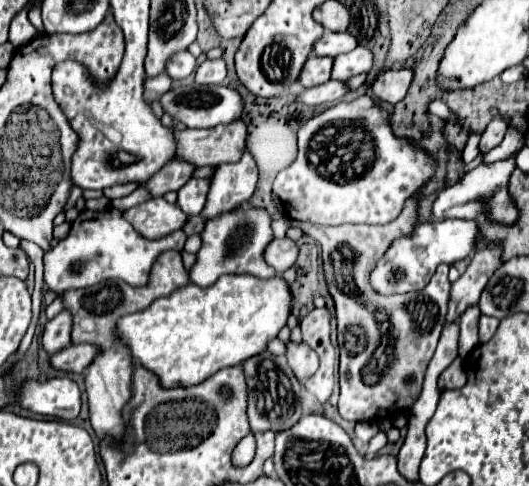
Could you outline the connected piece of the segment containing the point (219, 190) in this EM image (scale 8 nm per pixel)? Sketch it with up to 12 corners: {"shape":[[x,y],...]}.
{"shape":[[247,151],[217,167],[201,217],[237,209],[253,195],[257,167]]}

